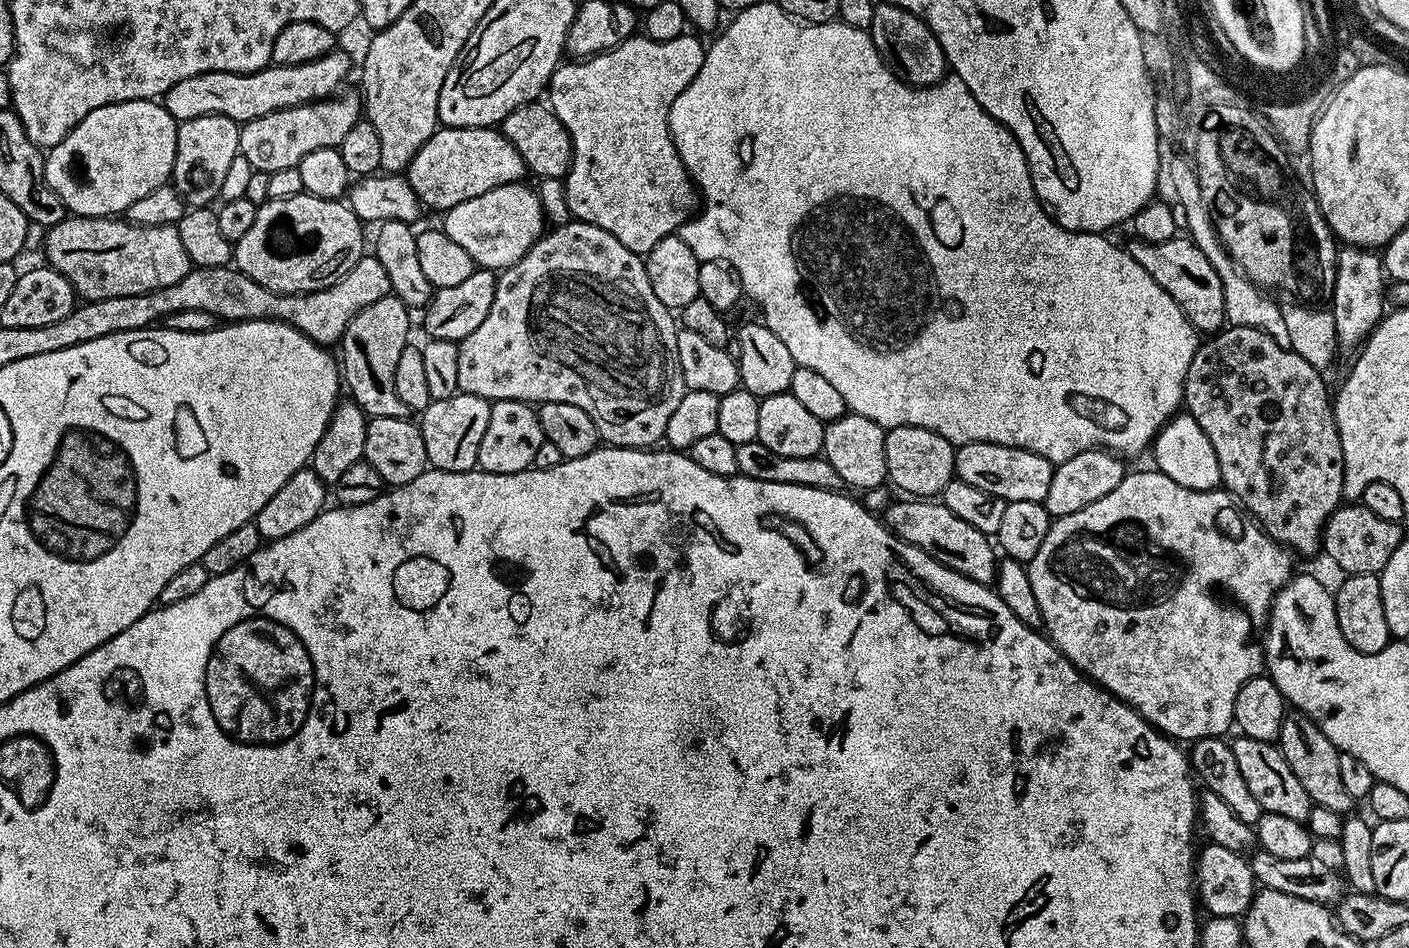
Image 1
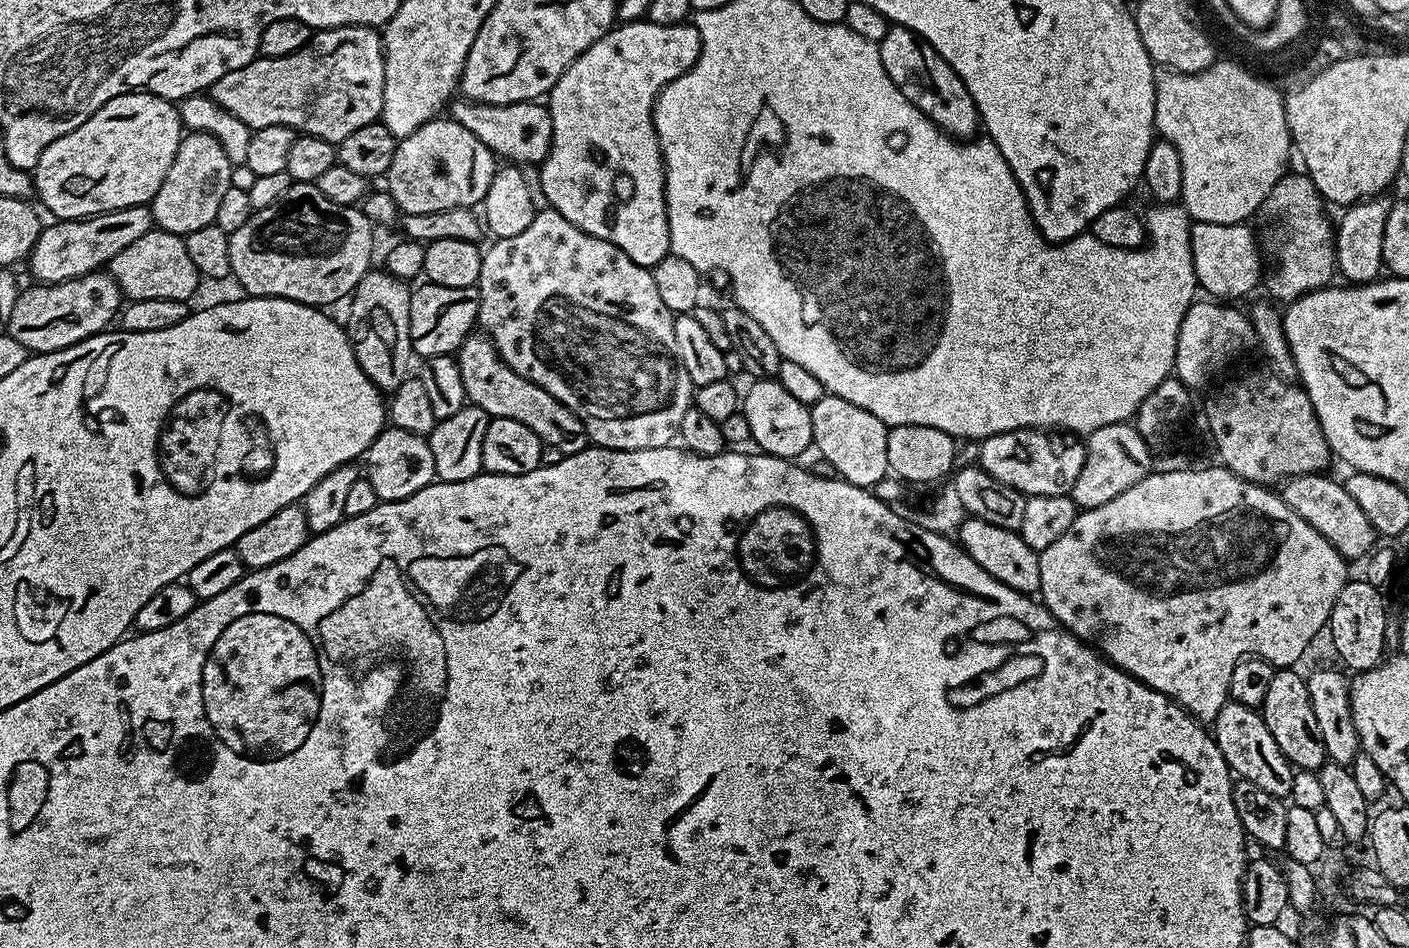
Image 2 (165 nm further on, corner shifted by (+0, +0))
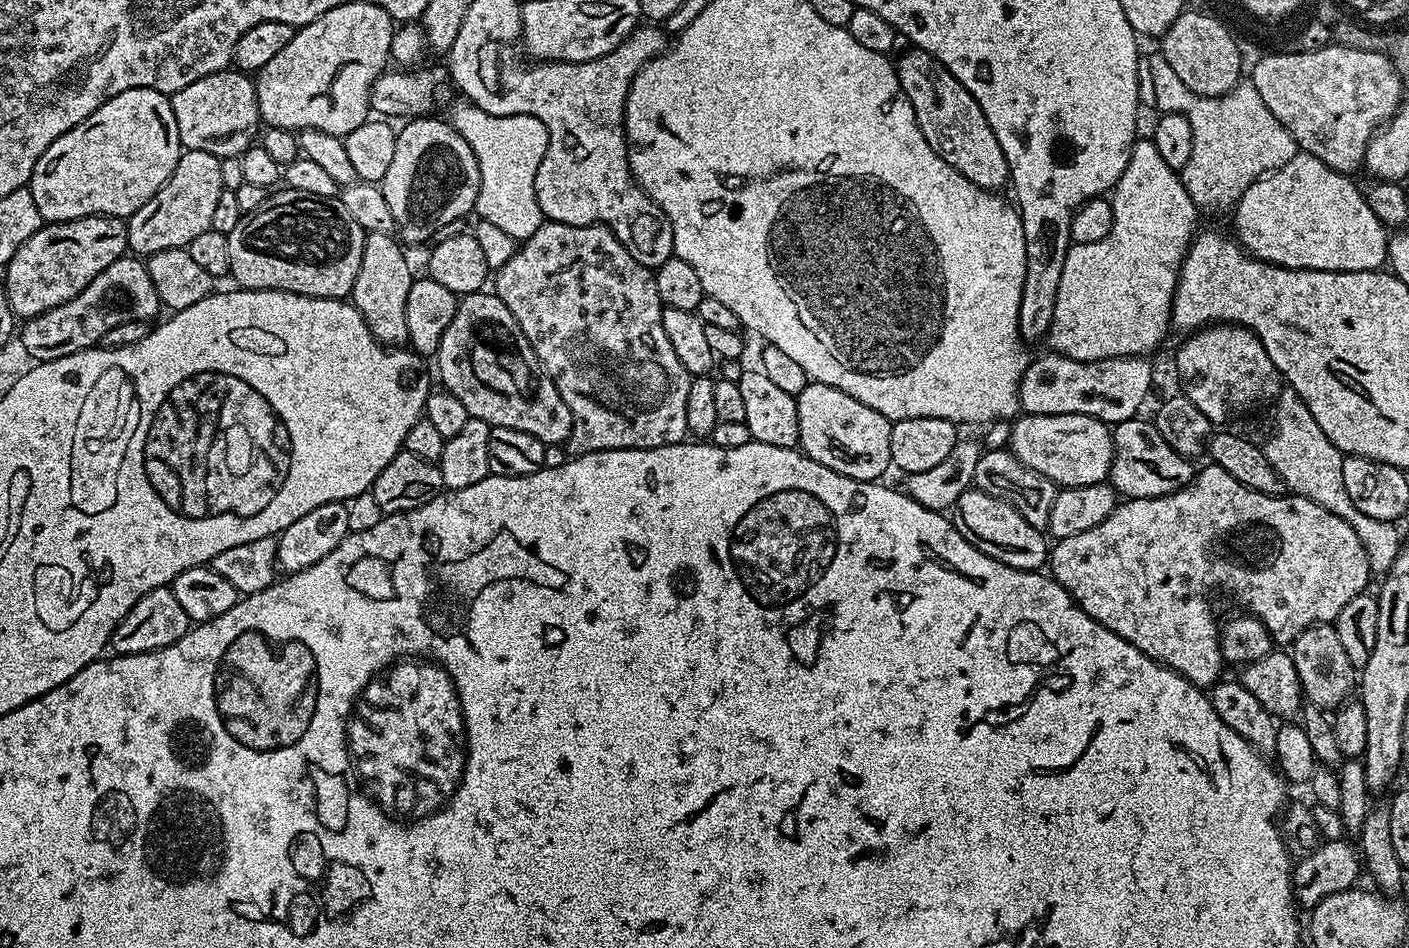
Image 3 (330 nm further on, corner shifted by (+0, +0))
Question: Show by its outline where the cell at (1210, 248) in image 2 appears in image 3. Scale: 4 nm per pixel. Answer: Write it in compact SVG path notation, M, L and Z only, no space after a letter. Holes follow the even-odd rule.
M1297 151L1296 156L1276 172L1269 172L1268 175L1261 176L1260 179L1254 181L1237 201L1234 207L1236 217L1232 220L1233 226L1236 227L1235 239L1240 247L1254 259L1267 264L1277 264L1279 268L1301 268L1302 270L1322 270L1323 272L1374 272L1383 269L1388 259L1389 229L1385 228L1381 220L1374 218L1374 210L1370 210L1367 195L1362 188L1360 192L1359 186L1352 179L1351 175L1326 166L1326 162L1322 162L1322 158L1314 158L1314 154L1309 152Z

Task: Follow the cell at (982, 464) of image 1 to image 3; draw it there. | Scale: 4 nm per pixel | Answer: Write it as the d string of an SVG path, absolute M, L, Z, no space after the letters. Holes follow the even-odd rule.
M1024 414L1016 422L1012 433L1008 436L1007 447L1030 470L1050 478L1053 484L1060 488L1090 486L1108 480L1108 470L1112 465L1112 428L1103 424L1098 418L1090 418L1086 414L1050 414L1049 416Z

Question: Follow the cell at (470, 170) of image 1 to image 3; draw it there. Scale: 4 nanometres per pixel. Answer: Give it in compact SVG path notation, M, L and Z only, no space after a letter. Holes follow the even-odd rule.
M412 118L408 124L396 133L394 159L386 170L382 187L386 206L390 206L390 214L394 214L396 232L405 245L424 244L435 237L439 228L455 219L465 219L467 212L471 213L476 206L478 190L480 189L480 171L478 162L474 158L474 150L457 134L447 119L440 118Z

